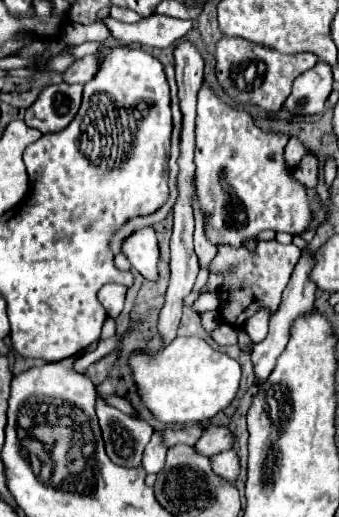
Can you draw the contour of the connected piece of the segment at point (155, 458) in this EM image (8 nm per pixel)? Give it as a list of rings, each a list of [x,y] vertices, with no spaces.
[[[155,432],[143,454],[143,468],[147,472],[157,474],[165,464],[165,452],[167,452],[167,448],[163,448],[163,442],[159,440],[159,432]]]

